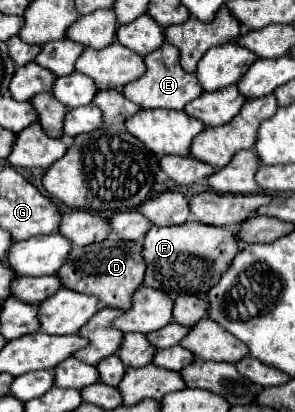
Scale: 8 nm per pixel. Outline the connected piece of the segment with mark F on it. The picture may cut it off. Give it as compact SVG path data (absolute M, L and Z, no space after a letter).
M198 221L170 227L150 227L142 245L142 257L148 269L146 285L174 297L186 293L204 297L206 289L218 281L222 269L230 265L230 257L234 257L238 249L236 233L226 227L210 227Z

